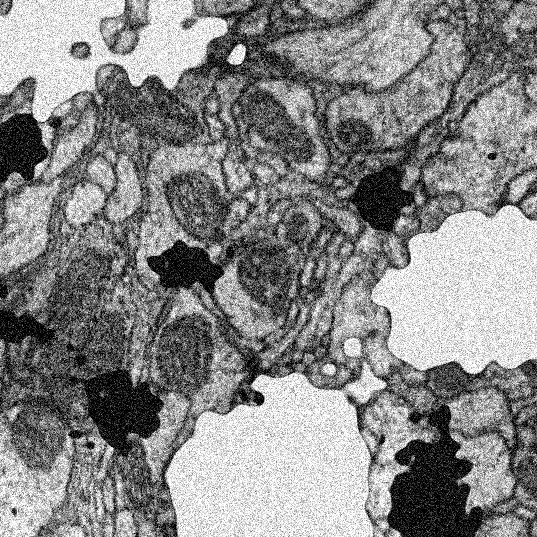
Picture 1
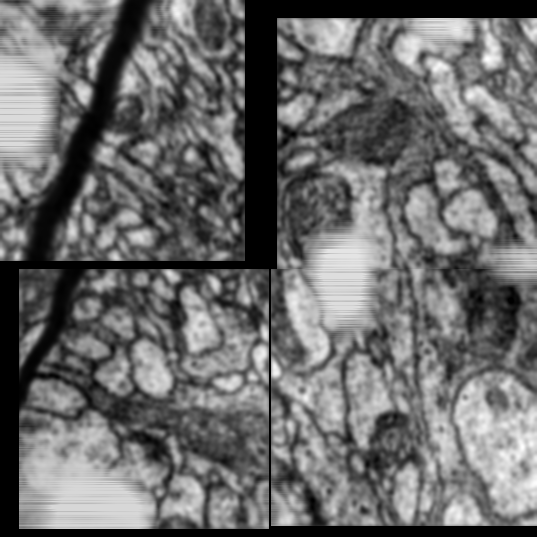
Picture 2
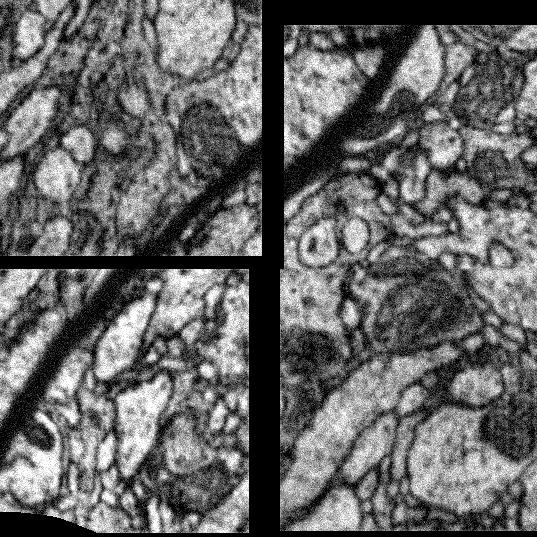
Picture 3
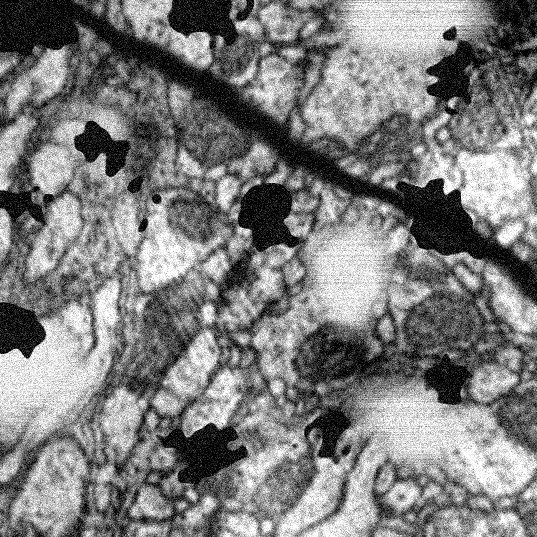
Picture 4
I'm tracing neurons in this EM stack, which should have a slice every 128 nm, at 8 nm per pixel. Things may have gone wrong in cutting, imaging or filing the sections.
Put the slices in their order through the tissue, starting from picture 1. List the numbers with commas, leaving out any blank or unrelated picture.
1, 2, 4, 3

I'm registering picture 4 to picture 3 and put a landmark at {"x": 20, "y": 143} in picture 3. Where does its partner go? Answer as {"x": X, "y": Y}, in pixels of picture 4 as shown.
{"x": 5, "y": 133}

